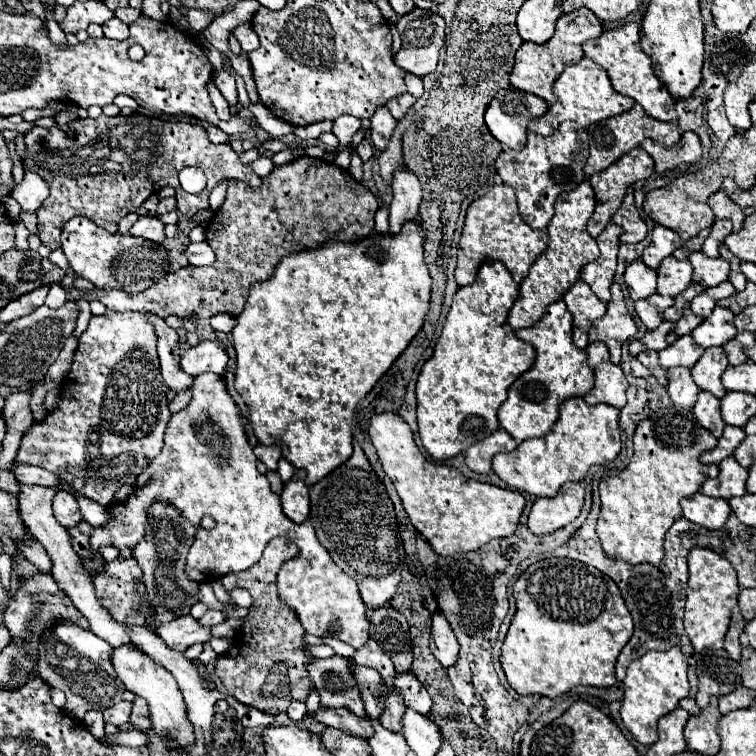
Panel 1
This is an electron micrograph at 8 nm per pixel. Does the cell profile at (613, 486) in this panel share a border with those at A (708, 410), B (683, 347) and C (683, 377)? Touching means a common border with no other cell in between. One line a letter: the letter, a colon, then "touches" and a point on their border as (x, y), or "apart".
A: touches (702, 425)
B: apart
C: touches (682, 407)

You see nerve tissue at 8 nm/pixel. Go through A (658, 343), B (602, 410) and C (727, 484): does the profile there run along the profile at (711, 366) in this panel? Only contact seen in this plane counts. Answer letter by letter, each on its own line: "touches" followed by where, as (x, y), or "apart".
A: apart
B: apart
C: apart

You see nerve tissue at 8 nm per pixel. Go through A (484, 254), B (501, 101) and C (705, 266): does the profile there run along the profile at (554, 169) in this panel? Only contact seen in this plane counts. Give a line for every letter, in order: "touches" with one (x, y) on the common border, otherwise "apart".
A: touches (519, 211)
B: touches (515, 149)
C: apart

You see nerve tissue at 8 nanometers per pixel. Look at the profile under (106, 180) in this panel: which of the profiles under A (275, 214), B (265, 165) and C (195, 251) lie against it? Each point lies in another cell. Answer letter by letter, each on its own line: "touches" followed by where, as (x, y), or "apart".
A: touches (248, 184)
B: touches (254, 172)
C: apart

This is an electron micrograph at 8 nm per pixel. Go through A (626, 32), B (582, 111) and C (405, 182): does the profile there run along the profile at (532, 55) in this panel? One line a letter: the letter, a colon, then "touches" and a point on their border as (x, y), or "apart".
A: touches (588, 40)
B: touches (558, 76)
C: apart

